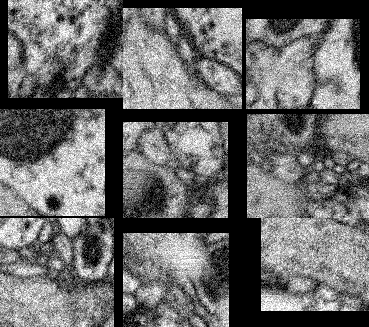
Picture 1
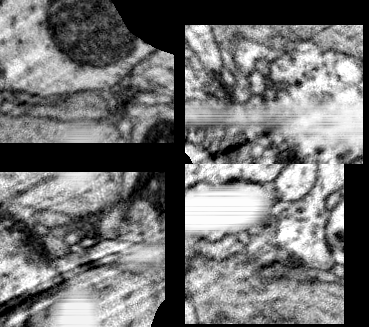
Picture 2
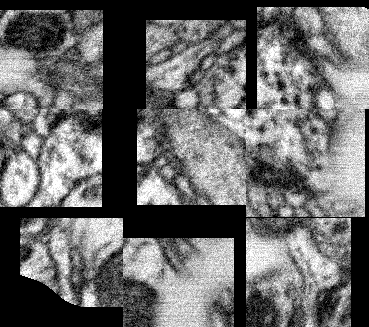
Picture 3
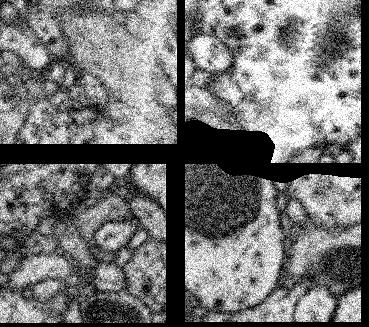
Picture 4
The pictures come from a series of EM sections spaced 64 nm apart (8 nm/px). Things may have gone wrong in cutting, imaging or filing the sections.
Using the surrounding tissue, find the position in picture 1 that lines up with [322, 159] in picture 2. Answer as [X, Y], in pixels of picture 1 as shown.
[32, 64]

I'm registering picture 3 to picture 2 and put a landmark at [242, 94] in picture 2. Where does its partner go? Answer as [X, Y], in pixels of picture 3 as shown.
[215, 38]

